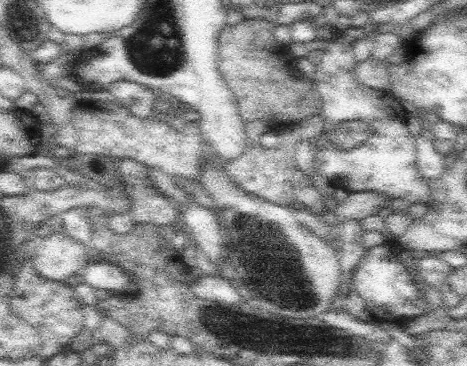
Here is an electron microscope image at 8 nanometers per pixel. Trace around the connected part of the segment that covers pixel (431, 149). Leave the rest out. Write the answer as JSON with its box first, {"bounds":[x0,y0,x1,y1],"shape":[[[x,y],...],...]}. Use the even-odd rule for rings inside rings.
{"bounds":[415,135,450,179],"shape":[[[422,135],[415,137],[417,144],[417,168],[425,177],[434,179],[443,173],[450,159],[449,154],[443,154],[439,150],[439,142],[426,138]]]}

